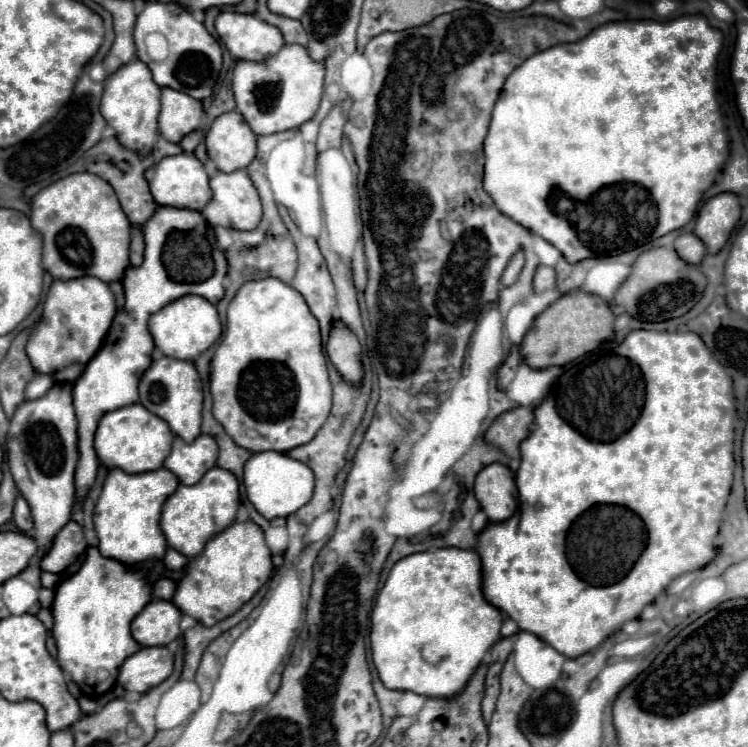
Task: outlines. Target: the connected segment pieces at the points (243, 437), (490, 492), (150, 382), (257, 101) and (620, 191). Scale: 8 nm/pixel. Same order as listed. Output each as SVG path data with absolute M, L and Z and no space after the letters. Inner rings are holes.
M267 277L261 281L249 281L237 291L227 309L225 337L211 359L209 389L213 397L213 417L239 447L245 447L251 453L287 453L315 437L331 409L331 383L317 319L295 289L279 279Z
M501 463L485 465L477 473L475 497L493 523L509 519L517 509L517 487L513 479L513 471Z
M157 357L139 381L139 403L153 415L167 421L171 431L191 443L201 433L201 409L203 389L201 379L191 361L179 361L171 357Z
M285 45L279 55L273 55L267 59L267 63L237 61L233 71L233 93L237 109L255 135L271 135L299 127L309 121L319 107L323 75L323 63L313 61L307 55L307 49L301 45ZM269 87L275 87L277 95L273 95Z
M689 15L669 23L657 23L657 21L607 23L597 27L577 43L555 45L547 51L529 57L507 77L501 95L495 103L495 109L491 113L489 133L485 137L483 187L487 195L493 199L495 207L511 221L541 235L545 241L557 247L569 263L579 263L589 257L621 255L625 251L631 251L639 245L645 245L657 237L663 237L687 225L697 213L703 193L711 187L711 183L715 181L715 173L721 169L721 165L729 155L725 125L721 121L719 105L715 101L715 59L721 49L721 41L723 35L717 29L709 27L705 17Z

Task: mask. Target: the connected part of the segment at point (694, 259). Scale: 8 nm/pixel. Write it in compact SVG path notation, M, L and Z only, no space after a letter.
M695 233L679 235L675 241L675 251L679 251L679 255L687 259L687 263L695 263L695 265L699 265L707 253L705 243Z

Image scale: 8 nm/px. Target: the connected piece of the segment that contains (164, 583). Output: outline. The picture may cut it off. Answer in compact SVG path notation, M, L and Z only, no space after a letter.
M159 579L159 581L153 585L153 597L155 597L155 599L171 601L171 599L173 599L173 593L175 593L175 583L173 583L171 579Z

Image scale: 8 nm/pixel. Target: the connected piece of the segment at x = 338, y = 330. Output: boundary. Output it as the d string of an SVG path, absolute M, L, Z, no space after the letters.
M333 321L325 349L331 363L343 375L343 379L357 385L361 381L363 369L361 369L361 345L355 333L345 323Z

